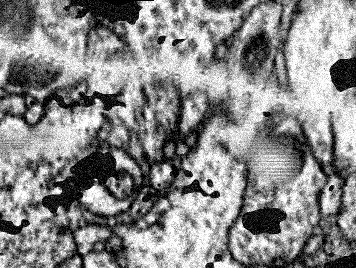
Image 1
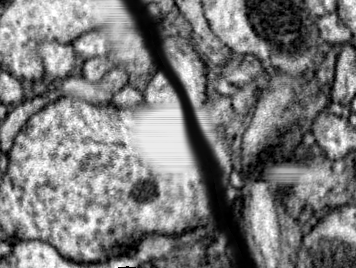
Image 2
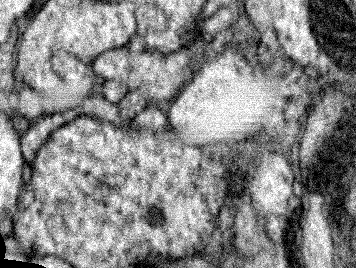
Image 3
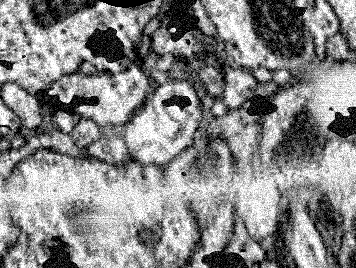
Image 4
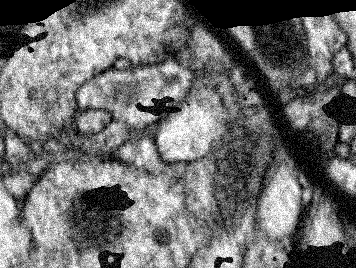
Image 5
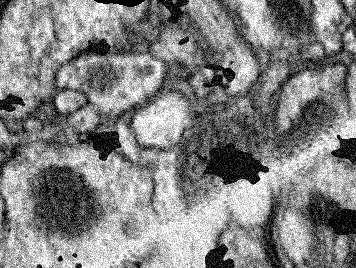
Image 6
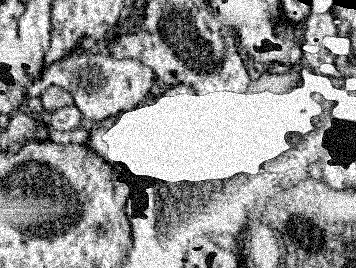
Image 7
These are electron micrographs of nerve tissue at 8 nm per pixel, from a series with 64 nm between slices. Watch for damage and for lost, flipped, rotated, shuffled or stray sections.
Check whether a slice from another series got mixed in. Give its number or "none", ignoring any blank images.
1

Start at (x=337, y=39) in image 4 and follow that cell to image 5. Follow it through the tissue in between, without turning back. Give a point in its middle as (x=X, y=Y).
(x=344, y=64)

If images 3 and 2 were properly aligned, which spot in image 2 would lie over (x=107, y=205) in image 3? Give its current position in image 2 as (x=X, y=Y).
(x=92, y=186)

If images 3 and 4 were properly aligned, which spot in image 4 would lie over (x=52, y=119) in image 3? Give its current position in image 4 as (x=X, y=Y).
(x=10, y=155)

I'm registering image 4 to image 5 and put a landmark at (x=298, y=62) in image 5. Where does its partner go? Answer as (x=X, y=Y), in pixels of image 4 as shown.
(x=295, y=44)

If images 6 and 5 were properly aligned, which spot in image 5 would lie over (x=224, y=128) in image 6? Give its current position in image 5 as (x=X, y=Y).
(x=257, y=130)

